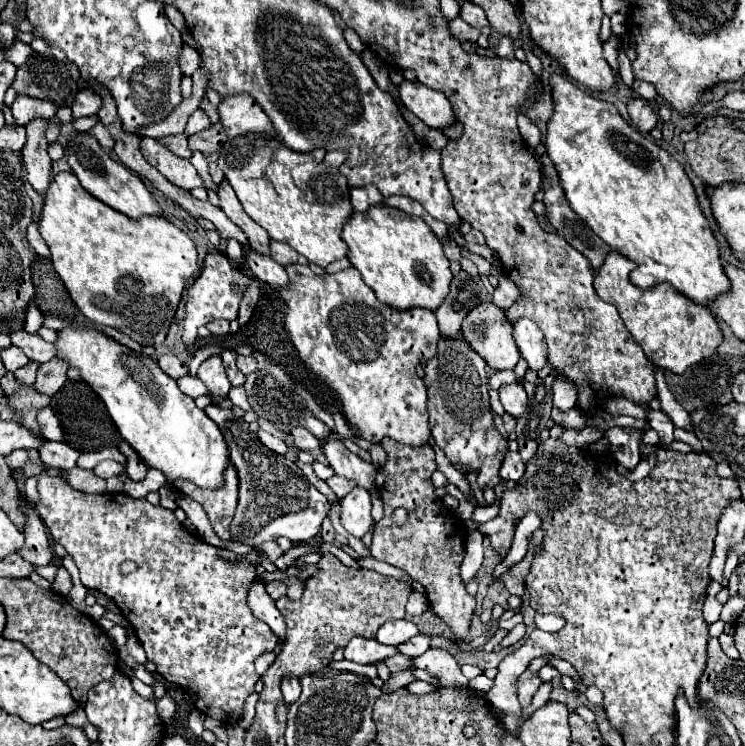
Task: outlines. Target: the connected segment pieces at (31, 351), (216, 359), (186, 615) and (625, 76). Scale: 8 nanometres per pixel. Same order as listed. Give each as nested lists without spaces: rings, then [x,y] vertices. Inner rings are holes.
[[[18,329],[10,335],[12,339],[12,345],[20,347],[30,361],[36,361],[36,363],[46,363],[54,357],[54,345],[44,341],[40,335],[32,335],[24,329]]]
[[[212,355],[208,357],[200,369],[198,369],[198,379],[208,387],[208,391],[216,397],[216,399],[222,399],[228,395],[230,391],[230,383],[228,383],[228,377],[226,377],[226,371],[224,371],[224,365],[222,365],[222,359],[220,355]]]
[[[40,473],[38,493],[40,493],[40,505],[36,505],[38,515],[40,515],[40,519],[44,521],[44,525],[48,527],[52,539],[58,541],[60,545],[64,545],[64,549],[72,555],[74,563],[76,563],[78,569],[80,569],[80,581],[82,581],[82,585],[84,585],[84,587],[90,587],[90,589],[100,589],[104,595],[108,595],[108,597],[120,607],[120,611],[126,615],[126,619],[128,619],[128,621],[132,623],[132,627],[136,629],[136,635],[138,635],[138,639],[140,639],[140,643],[142,643],[142,647],[144,647],[144,651],[146,651],[146,655],[148,655],[148,661],[158,667],[156,671],[158,671],[166,681],[170,681],[170,683],[180,685],[182,689],[186,689],[194,699],[196,699],[196,695],[198,695],[198,701],[194,701],[194,705],[196,705],[196,709],[202,711],[204,715],[208,715],[208,717],[212,717],[212,719],[216,719],[216,721],[220,721],[220,723],[224,723],[224,725],[228,725],[228,723],[238,723],[238,721],[242,719],[242,715],[244,715],[246,697],[254,691],[254,685],[256,685],[256,681],[260,679],[258,673],[254,671],[254,661],[256,661],[256,657],[274,651],[274,647],[278,645],[276,637],[272,635],[272,629],[270,629],[264,621],[256,619],[256,617],[252,615],[252,611],[248,609],[248,605],[246,605],[248,585],[254,581],[254,565],[250,565],[248,561],[236,561],[234,567],[228,565],[228,561],[224,561],[224,559],[218,557],[218,549],[216,549],[216,547],[204,543],[202,539],[196,539],[186,527],[182,527],[182,523],[178,523],[178,519],[174,517],[174,513],[172,513],[170,509],[154,507],[154,505],[150,505],[146,499],[134,499],[134,497],[130,497],[130,495],[126,495],[126,493],[86,495],[86,493],[80,493],[80,491],[72,489],[62,477],[48,477],[48,475],[44,475],[44,473]],[[122,561],[134,561],[134,563],[138,565],[138,569],[136,569],[134,573],[130,573],[130,575],[122,575],[122,573],[120,573],[120,563],[122,563]]]
[[[620,49],[620,77],[626,83],[626,87],[632,87],[632,83],[634,83],[632,65],[630,65],[630,59],[626,57],[626,53],[622,49]]]

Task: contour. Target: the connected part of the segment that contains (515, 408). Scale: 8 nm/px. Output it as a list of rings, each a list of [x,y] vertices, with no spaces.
[[[518,383],[504,385],[504,387],[500,387],[498,393],[500,393],[500,401],[508,415],[512,415],[516,419],[520,415],[524,415],[526,407],[528,407],[528,399],[526,399],[526,391],[522,385],[518,385]]]

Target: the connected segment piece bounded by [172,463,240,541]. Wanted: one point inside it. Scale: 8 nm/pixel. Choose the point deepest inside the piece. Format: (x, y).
(220, 504)

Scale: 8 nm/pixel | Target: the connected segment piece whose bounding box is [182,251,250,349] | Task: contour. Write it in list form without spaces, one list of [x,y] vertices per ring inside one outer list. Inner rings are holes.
[[[210,251],[204,259],[204,269],[200,277],[194,281],[194,285],[188,289],[188,301],[186,301],[186,317],[184,317],[184,335],[182,341],[186,343],[184,349],[190,349],[196,341],[196,329],[212,319],[228,319],[234,321],[238,317],[238,303],[244,293],[244,287],[248,285],[248,277],[242,271],[234,271],[226,259],[226,255],[218,251]],[[232,283],[238,283],[240,293],[232,291]]]

